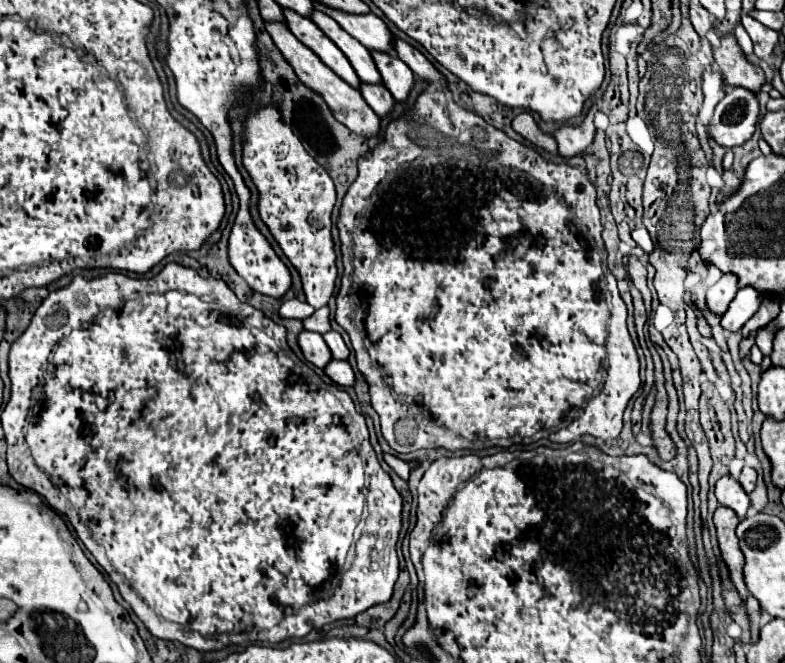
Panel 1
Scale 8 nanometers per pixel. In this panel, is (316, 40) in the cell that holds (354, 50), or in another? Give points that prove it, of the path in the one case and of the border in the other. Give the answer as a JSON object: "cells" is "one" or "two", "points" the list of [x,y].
{"cells":"two","points":[[311,19],[348,58],[361,82]]}

